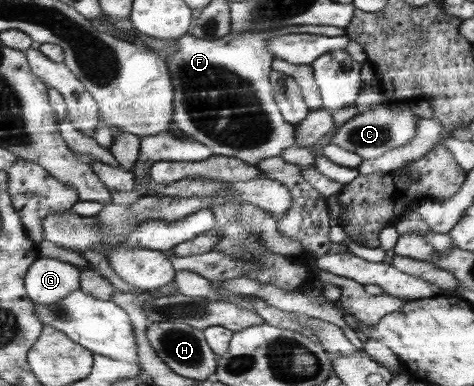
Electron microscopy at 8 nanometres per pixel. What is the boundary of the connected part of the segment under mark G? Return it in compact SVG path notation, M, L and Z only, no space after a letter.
M41 257L26 278L30 298L42 305L54 305L81 288L83 271L58 258Z

